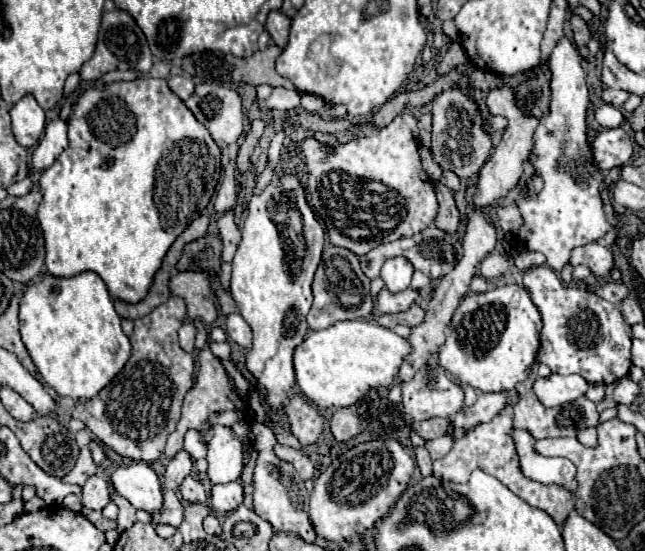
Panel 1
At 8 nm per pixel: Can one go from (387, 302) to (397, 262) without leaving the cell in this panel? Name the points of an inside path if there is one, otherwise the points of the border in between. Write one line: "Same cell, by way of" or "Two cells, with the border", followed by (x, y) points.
Two cells, with the border (386, 287), (392, 293), (401, 293), (402, 291), (405, 291), (406, 289), (410, 288)

